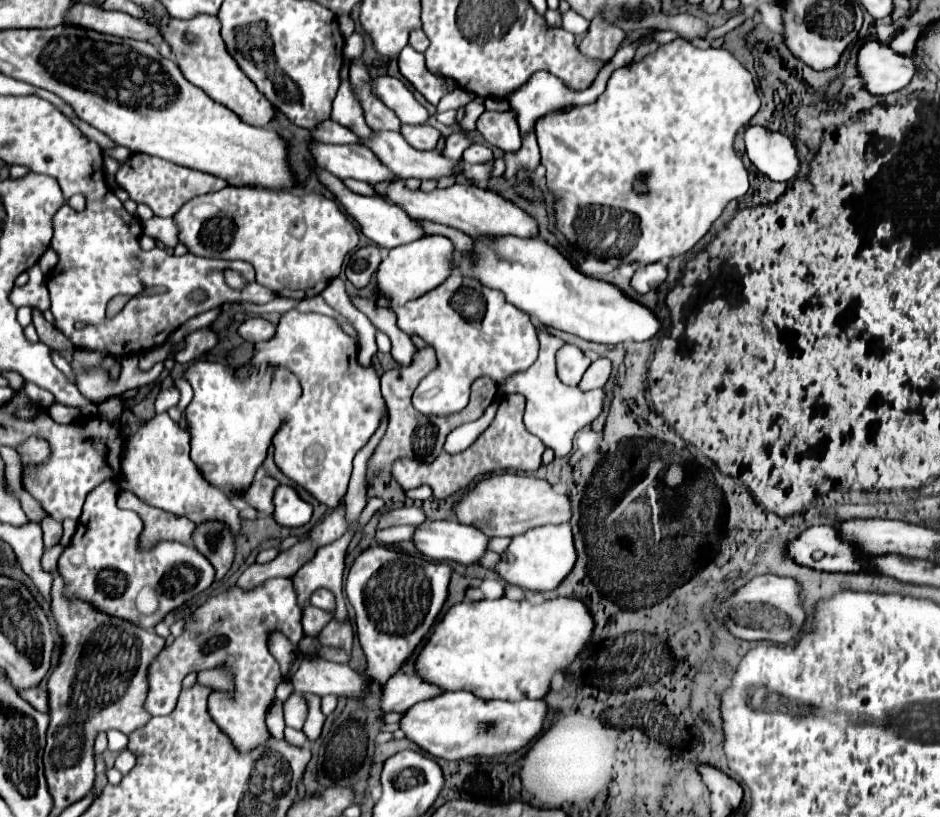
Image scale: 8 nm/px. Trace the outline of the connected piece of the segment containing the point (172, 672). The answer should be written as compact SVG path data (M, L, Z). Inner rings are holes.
M289 578L267 580L263 586L251 592L243 592L233 586L227 592L209 598L191 614L185 634L175 638L169 648L163 648L151 666L151 692L147 696L147 710L153 716L171 714L181 692L181 682L189 672L195 672L195 668L229 664L235 670L237 690L221 700L223 720L215 720L215 724L231 738L239 752L251 752L263 746L271 738L265 726L265 714L275 698L277 686L283 682L281 666L271 656L267 642L273 632L281 632L291 644L299 646L299 642L305 638L301 618L303 610L299 608L297 592ZM211 654L217 656L215 664L211 664Z

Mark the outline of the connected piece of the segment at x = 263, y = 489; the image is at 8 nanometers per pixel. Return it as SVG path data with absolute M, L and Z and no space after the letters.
M265 476L263 480L255 480L245 496L245 500L259 512L267 512L269 516L273 514L275 510L275 504L273 504L273 496L275 496L275 490L277 490L279 482L271 476Z

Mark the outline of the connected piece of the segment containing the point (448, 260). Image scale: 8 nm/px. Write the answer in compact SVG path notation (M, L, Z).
M423 236L405 246L397 246L389 252L389 256L381 262L377 270L379 292L389 294L395 302L407 302L423 296L425 292L437 288L447 280L447 276L455 270L455 246L445 236Z

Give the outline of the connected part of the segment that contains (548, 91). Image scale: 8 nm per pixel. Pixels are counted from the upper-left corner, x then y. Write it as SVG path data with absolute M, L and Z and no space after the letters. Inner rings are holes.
M642 40L635 41L634 43L620 48L613 58L611 58L600 70L594 83L584 91L573 90L573 88L569 88L569 86L559 78L559 76L553 76L553 74L551 74L551 72L547 72L547 70L539 70L539 72L535 72L535 74L533 74L533 76L531 76L531 78L521 86L521 88L517 88L515 92L509 92L507 100L509 100L511 108L521 108L521 114L519 114L519 128L521 128L521 136L525 136L525 134L533 132L533 130L535 130L535 124L537 124L537 120L539 120L545 112L549 112L549 110L561 108L561 106L565 106L565 104L575 106L595 102L598 96L605 91L607 81L612 72L618 68L626 66L632 61L641 42Z

